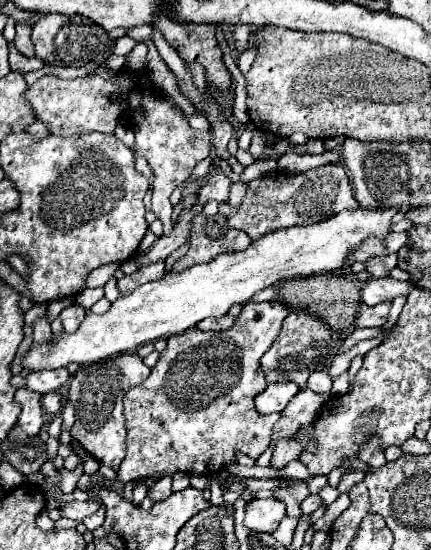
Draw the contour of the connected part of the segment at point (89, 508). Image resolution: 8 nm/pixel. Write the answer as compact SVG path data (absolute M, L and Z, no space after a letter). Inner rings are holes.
M70 501L64 505L62 509L62 517L68 517L68 519L74 519L74 521L82 521L84 517L92 515L98 511L98 503L96 501Z

